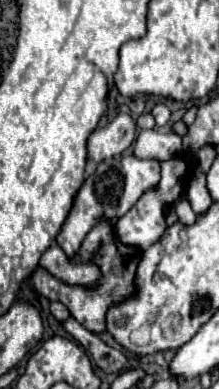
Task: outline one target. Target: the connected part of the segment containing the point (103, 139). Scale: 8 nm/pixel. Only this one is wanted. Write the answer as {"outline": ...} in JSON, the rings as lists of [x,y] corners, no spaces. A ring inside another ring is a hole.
{"outline":[[[128,113],[116,115],[106,127],[96,129],[88,139],[88,155],[100,163],[124,153],[136,141],[136,121]]]}

